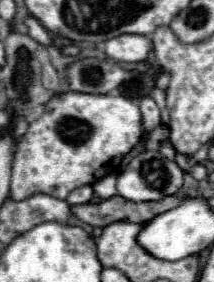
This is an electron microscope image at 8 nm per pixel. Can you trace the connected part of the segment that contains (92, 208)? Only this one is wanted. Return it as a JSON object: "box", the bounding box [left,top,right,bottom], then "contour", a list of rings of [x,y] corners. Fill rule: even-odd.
{"box":[71,195,185,227],"contour":[[[115,195],[107,201],[99,201],[99,203],[85,203],[85,205],[73,205],[71,211],[85,223],[93,225],[93,227],[105,227],[109,223],[115,221],[131,221],[131,223],[147,223],[149,219],[153,219],[159,213],[165,213],[169,209],[175,209],[177,205],[181,205],[181,201],[185,201],[185,197],[179,195],[169,195],[163,197],[161,201],[143,201],[143,203],[133,203],[133,201],[125,201],[123,197]]]}

